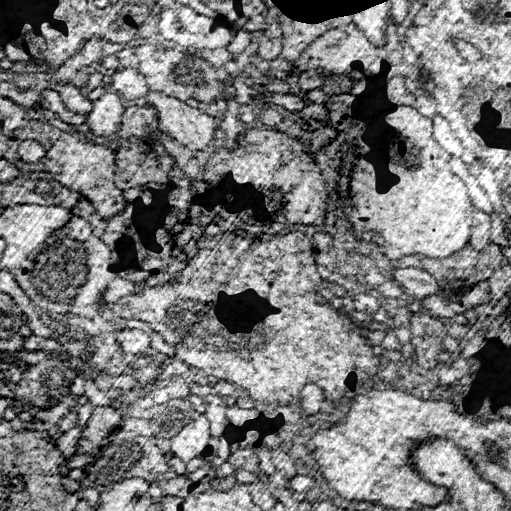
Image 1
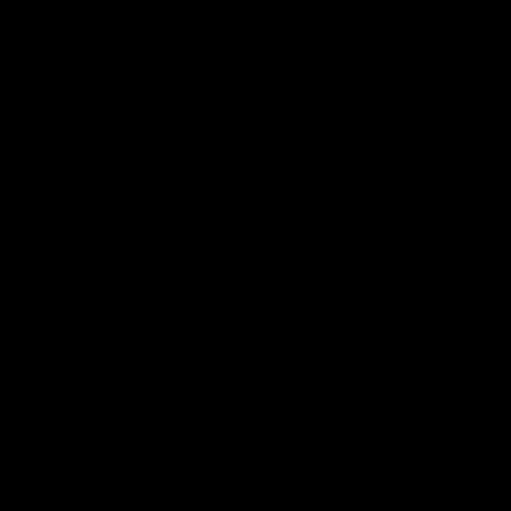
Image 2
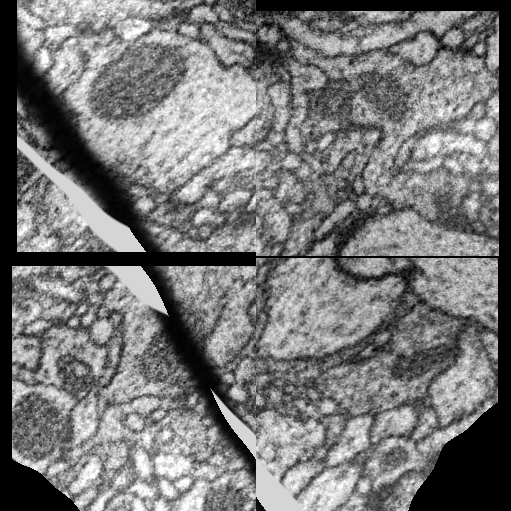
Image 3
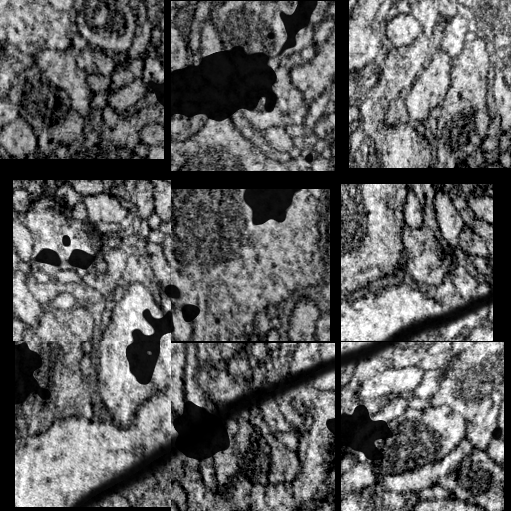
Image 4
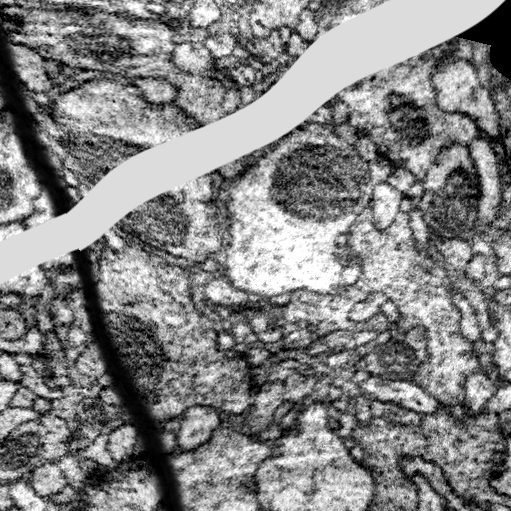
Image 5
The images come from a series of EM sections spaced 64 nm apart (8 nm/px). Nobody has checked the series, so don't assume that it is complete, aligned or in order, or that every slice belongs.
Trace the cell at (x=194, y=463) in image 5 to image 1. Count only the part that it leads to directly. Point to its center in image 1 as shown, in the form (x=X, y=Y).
(x=367, y=458)

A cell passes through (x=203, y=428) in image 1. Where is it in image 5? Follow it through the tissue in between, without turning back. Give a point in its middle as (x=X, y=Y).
(x=121, y=441)

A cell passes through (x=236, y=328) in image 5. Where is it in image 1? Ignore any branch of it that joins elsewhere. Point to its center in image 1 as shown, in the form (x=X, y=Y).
(x=363, y=302)

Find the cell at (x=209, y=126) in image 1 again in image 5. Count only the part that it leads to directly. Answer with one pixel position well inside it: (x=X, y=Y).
(x=26, y=64)

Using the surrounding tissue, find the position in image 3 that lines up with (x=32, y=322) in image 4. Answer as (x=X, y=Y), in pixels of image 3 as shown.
(x=373, y=413)

